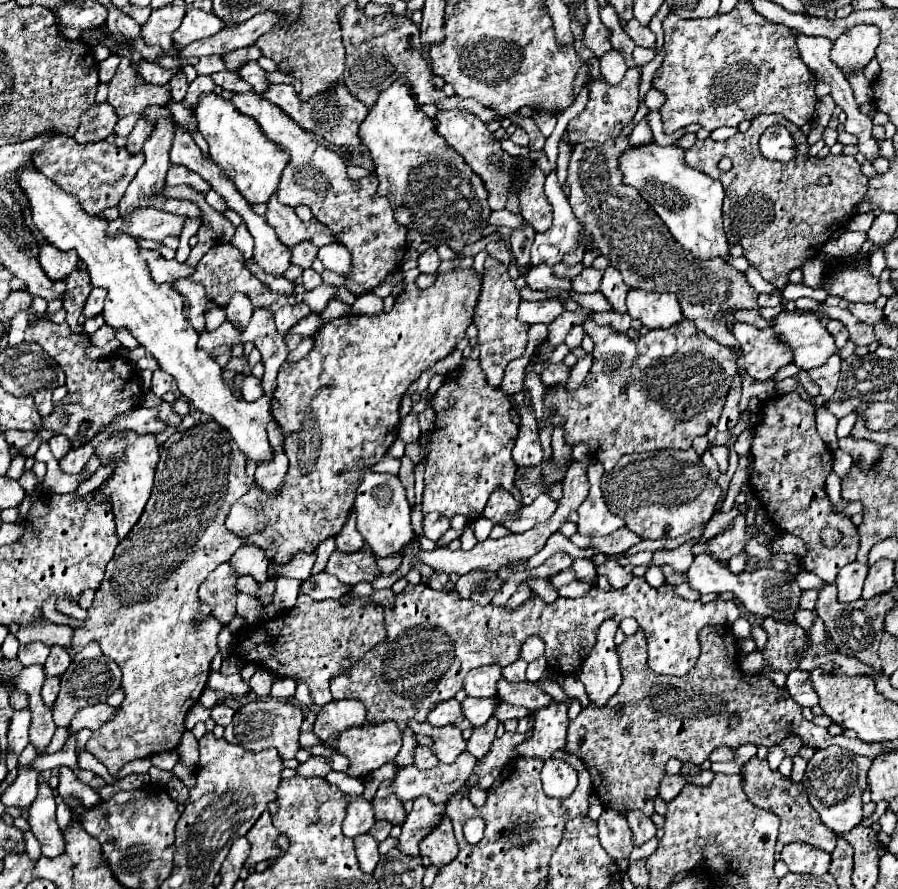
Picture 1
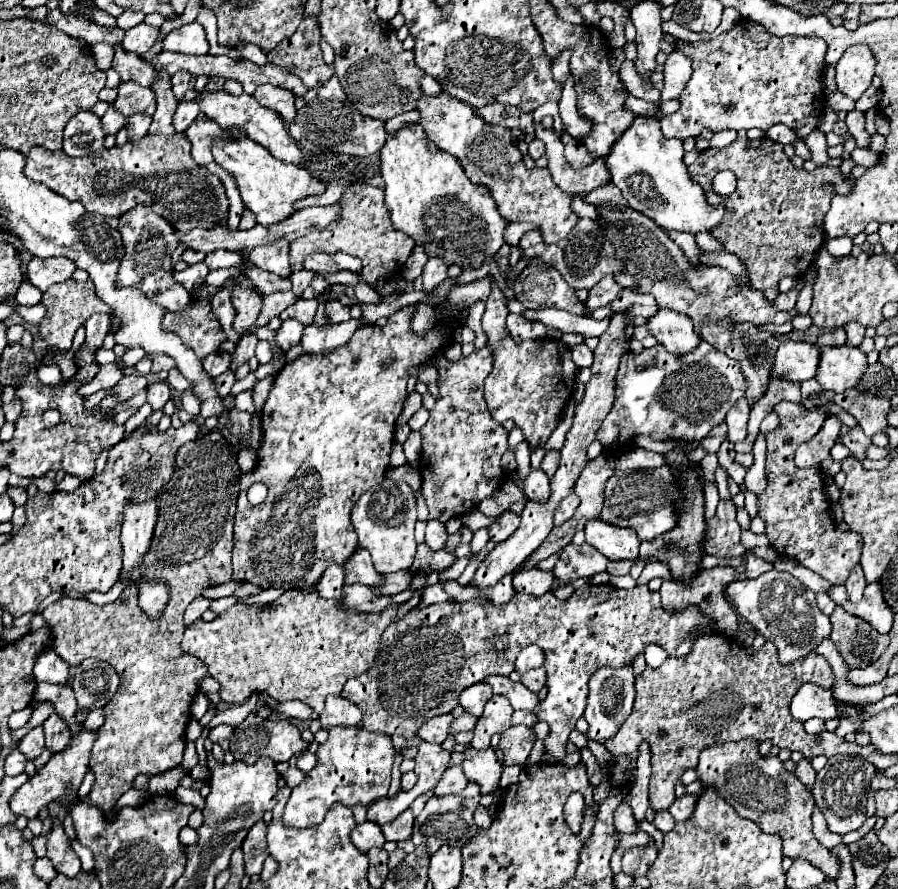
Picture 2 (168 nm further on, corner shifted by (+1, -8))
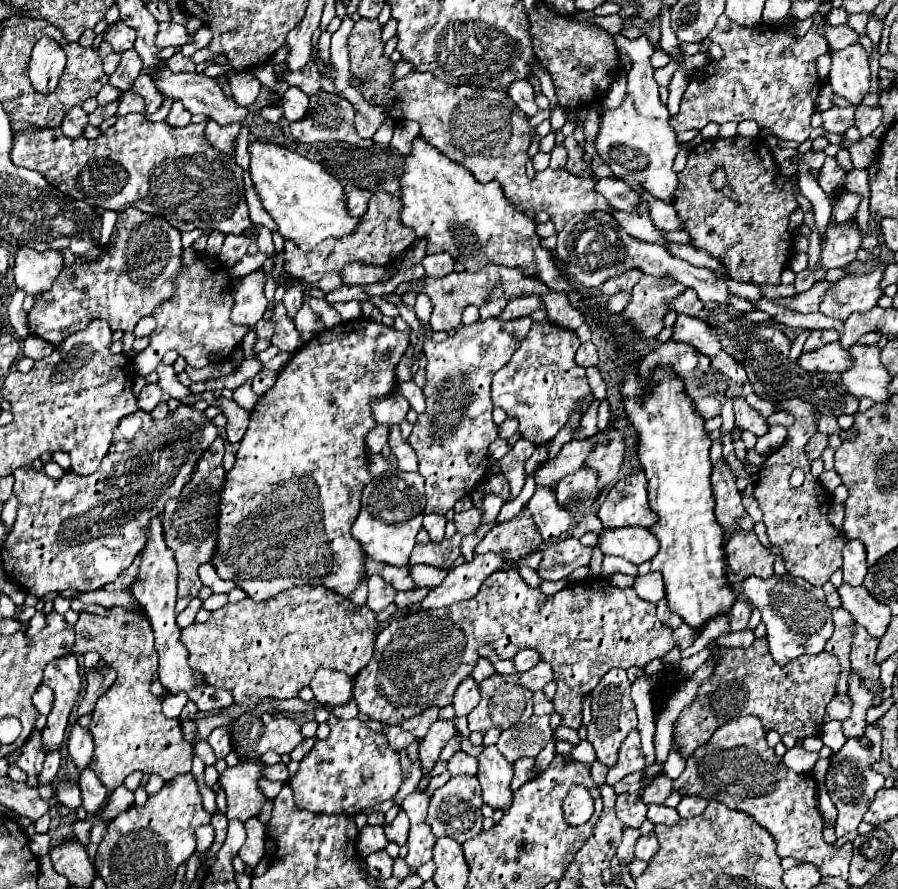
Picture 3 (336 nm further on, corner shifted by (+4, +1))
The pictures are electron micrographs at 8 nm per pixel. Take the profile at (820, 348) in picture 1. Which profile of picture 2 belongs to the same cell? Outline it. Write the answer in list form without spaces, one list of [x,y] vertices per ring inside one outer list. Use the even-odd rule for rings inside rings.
[[[824,346],[820,348],[820,352],[822,354],[816,380],[824,390],[844,392],[848,388],[858,386],[868,368],[864,352],[850,346],[838,346],[838,348]]]

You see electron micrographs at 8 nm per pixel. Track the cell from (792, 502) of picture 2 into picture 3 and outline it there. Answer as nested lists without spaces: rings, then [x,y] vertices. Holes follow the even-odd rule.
[[[781,399],[777,405],[779,411],[791,413],[795,421],[787,429],[783,445],[775,453],[771,453],[767,461],[761,465],[753,497],[757,499],[759,509],[763,511],[763,523],[767,527],[769,541],[781,549],[787,573],[803,577],[811,585],[821,587],[831,577],[831,573],[841,569],[843,563],[841,551],[849,541],[847,535],[843,535],[829,523],[827,511],[831,505],[831,495],[821,487],[819,479],[811,475],[809,471],[811,461],[805,457],[805,443],[817,431],[817,419],[821,417],[821,413],[811,403],[805,403],[801,399]],[[793,469],[805,471],[805,481],[801,487],[789,485]]]

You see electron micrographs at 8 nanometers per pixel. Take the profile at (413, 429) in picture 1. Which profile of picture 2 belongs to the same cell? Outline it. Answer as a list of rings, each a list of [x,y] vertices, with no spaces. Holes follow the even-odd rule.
[[[420,408],[420,410],[416,410],[414,412],[414,416],[410,418],[410,422],[408,422],[408,426],[412,428],[412,430],[420,430],[424,424],[426,424],[426,420],[428,420],[428,416],[430,416],[430,412],[426,410],[426,408]]]

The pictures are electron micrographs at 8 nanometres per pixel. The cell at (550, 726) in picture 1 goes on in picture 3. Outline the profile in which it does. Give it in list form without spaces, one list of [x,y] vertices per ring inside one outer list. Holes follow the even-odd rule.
[[[509,567],[487,577],[479,593],[469,601],[461,601],[445,609],[423,609],[405,617],[393,617],[377,635],[371,663],[351,679],[353,699],[361,713],[389,725],[399,725],[433,705],[445,707],[453,701],[453,693],[459,683],[469,677],[477,665],[479,647],[491,647],[499,659],[513,659],[513,655],[525,647],[535,649],[541,659],[553,667],[553,681],[557,683],[553,697],[555,713],[561,715],[565,727],[577,729],[581,725],[581,699],[597,687],[599,679],[611,667],[645,667],[651,659],[663,657],[671,651],[675,641],[673,629],[657,619],[655,605],[637,597],[635,589],[619,589],[605,577],[589,577],[585,581],[569,583],[555,595],[545,595],[539,589],[531,589],[517,569]]]

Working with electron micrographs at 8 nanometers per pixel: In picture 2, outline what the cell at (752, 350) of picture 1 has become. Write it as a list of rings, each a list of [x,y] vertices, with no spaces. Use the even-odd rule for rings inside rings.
[[[784,340],[776,352],[772,378],[788,378],[794,382],[804,382],[816,376],[820,352],[816,346],[806,342]]]

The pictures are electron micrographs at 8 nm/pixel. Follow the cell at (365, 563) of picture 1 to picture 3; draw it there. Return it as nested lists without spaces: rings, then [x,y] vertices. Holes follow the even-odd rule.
[[[411,565],[409,567],[409,577],[417,587],[437,587],[445,579],[447,571],[437,569],[437,567],[427,567],[427,565]]]

